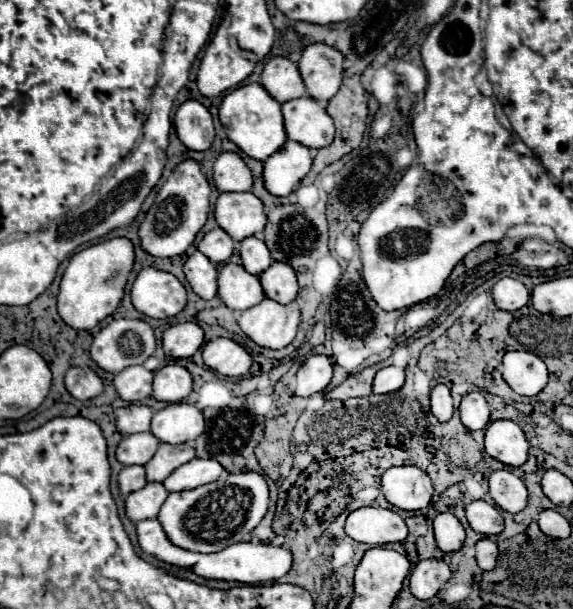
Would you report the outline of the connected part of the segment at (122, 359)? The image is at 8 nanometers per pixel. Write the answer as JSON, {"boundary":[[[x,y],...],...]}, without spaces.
{"boundary":[[[118,318],[118,320],[112,320],[106,328],[102,328],[94,336],[94,342],[90,346],[90,356],[106,372],[118,374],[128,366],[144,364],[144,360],[148,356],[152,356],[154,350],[156,350],[156,336],[154,336],[154,330],[148,322],[132,320],[132,318]]]}

